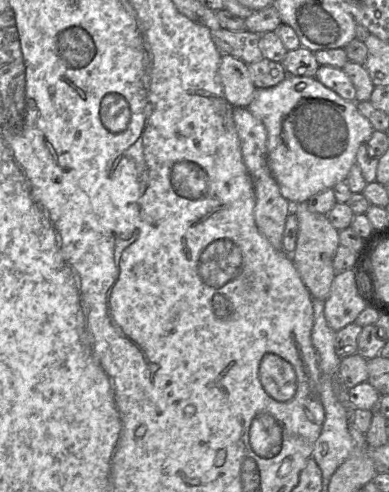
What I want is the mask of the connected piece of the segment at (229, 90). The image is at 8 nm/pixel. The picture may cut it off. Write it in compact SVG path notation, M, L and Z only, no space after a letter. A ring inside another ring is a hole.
M230 55L221 57L219 80L226 99L234 108L247 108L257 90L247 65Z

